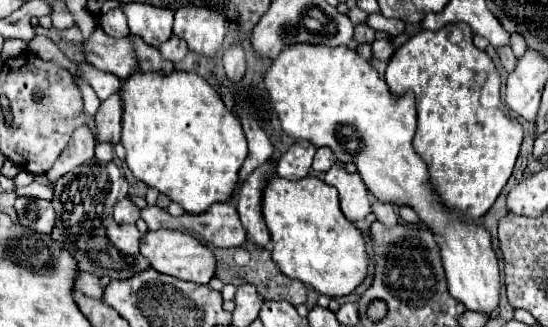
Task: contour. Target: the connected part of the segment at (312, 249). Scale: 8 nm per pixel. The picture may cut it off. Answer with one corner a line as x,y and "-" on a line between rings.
273,172
263,188
263,218
273,240
273,262
277,268
325,296
353,292
367,274
367,254
361,230
345,220
337,190
315,176
287,180

